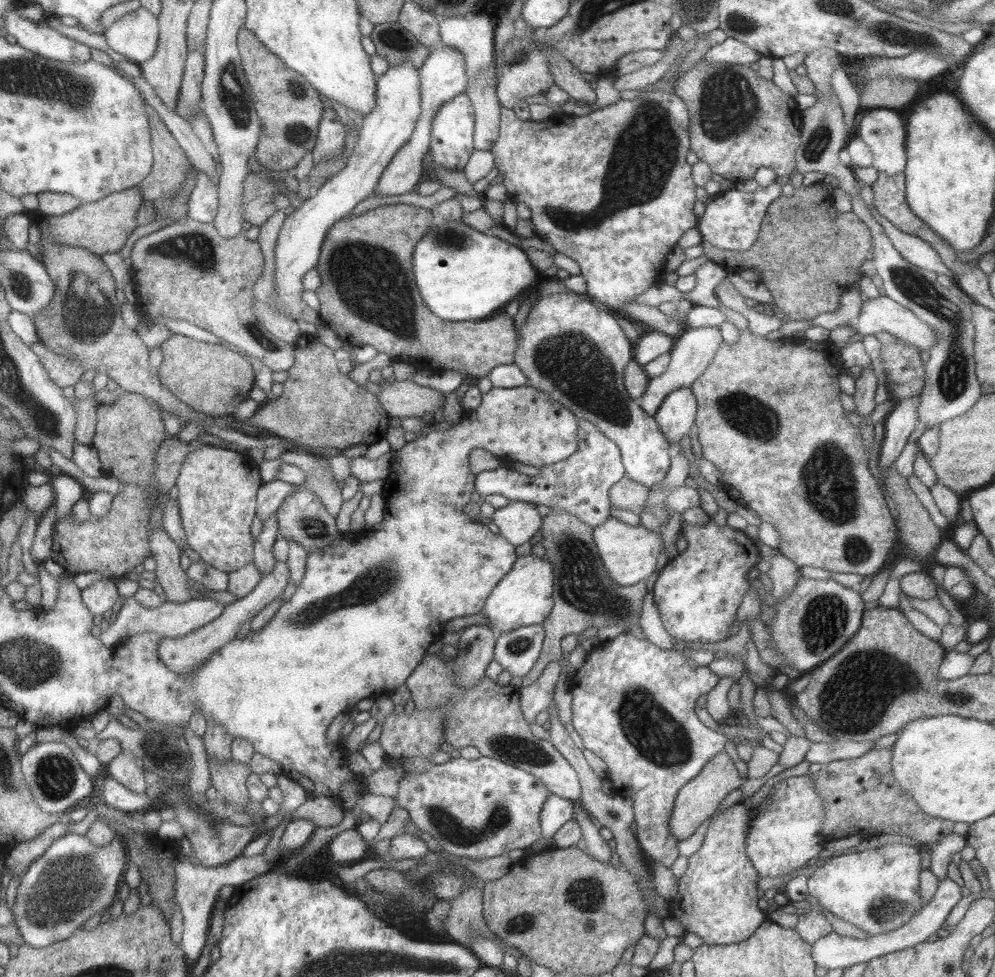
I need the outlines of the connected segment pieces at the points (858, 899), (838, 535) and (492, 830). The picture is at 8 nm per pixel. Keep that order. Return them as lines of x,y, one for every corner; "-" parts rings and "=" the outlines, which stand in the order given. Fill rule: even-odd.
887,843
860,852
858,849
845,851
840,856
821,861
808,874
809,894
815,896
822,907
850,924
867,932
870,936
892,932
904,926
914,915
923,909
919,881
920,845
909,846
903,843
=
739,330
740,337
736,343
723,341
721,347
715,352
714,358
707,366
707,369
699,376
691,386
694,396
697,398
697,417
695,425
698,426
698,440
702,446
703,457
714,463
722,472
722,487
741,498
746,506
756,512
765,522
772,524
779,532
779,551
790,561
799,567
813,566
834,572
850,572
868,576
883,567
890,551
898,541
898,530
895,519
890,514
887,502
878,480
872,476
868,467
868,454
863,443
861,430
853,426
848,417
847,411
841,401
841,390
839,376
841,376
842,364
837,359
839,351
830,341
810,341
797,336
782,337
774,341
764,336
752,334
751,330
=
482,756
478,760
454,758
444,764
431,764
424,772
407,771
398,780
396,806
408,810
411,821
439,840
444,849
456,856
473,859
492,858
510,851
528,849
542,834
540,811
550,794
546,785
533,774

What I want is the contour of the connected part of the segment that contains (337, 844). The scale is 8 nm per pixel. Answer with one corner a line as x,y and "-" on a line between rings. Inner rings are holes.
356,828
338,833
330,841
330,854
334,862
355,862
362,860
370,843
366,842

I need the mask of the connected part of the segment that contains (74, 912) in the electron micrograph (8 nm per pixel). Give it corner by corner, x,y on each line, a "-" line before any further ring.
66,833
55,840
42,856
39,856
21,876
14,905
15,921
26,944
34,948
46,948
56,941
66,940
81,928
97,912
112,906
118,896
119,885
124,878
128,862
124,844
116,835
104,846
96,846
86,835

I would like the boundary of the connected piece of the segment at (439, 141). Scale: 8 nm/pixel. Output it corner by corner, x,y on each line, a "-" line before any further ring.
464,92
457,94
453,99
444,102
435,112
431,122
432,142
430,154
428,155
428,166
426,166
426,177
430,176
430,168
440,165
452,170
463,170
475,152
473,136
475,132
475,112
470,97

